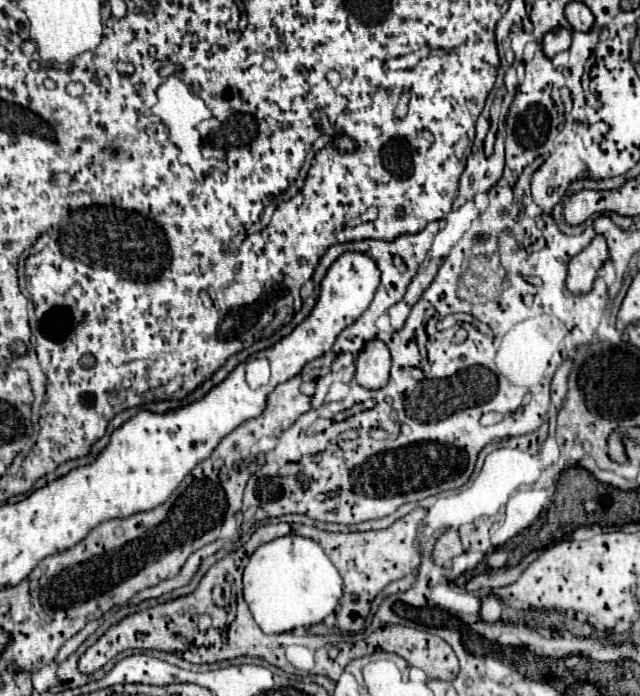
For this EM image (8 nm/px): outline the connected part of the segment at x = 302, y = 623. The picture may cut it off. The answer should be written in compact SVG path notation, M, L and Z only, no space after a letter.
M282 536L262 544L244 570L244 600L266 634L310 628L330 616L342 598L342 578L322 546L306 536Z

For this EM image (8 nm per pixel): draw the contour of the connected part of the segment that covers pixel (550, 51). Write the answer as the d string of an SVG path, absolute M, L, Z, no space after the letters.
M556 28L556 30L550 30L544 40L542 40L542 50L548 58L554 58L558 52L564 52L570 48L570 42L572 42L572 34L570 30L566 28Z

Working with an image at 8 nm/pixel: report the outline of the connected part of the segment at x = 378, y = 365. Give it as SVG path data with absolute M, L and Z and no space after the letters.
M382 340L364 344L356 360L356 382L364 388L382 388L390 376L390 352Z

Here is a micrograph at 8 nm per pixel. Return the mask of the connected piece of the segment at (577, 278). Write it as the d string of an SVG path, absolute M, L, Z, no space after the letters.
M596 236L590 246L586 246L580 254L576 254L568 262L568 276L566 276L566 288L572 294L586 294L592 290L592 282L602 268L602 264L608 258L606 240L602 236Z

